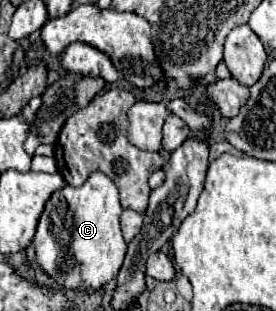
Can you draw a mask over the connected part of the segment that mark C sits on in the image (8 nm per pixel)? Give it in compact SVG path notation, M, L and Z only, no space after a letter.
M96 171L82 187L56 191L44 207L36 235L34 251L42 271L58 285L70 291L92 293L118 275L126 255L126 243L120 231L120 199L112 179Z

